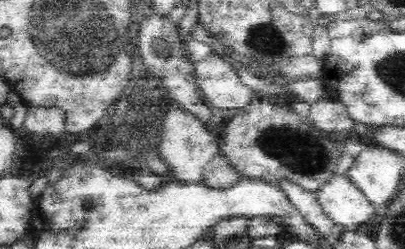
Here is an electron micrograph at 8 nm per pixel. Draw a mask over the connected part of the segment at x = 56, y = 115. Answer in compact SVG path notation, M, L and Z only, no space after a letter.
M22 105L26 116L26 129L30 134L46 136L62 134L66 128L66 111L60 107L30 107Z

